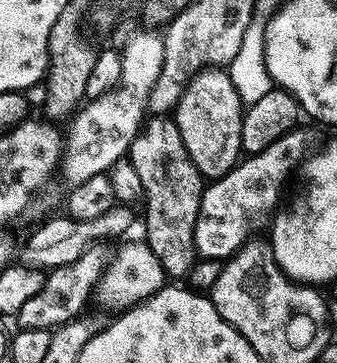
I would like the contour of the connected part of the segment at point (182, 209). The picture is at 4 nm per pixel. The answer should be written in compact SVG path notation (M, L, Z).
M156 113L141 126L140 132L134 137L134 141L128 150L127 160L134 165L138 172L138 178L142 180L144 190L143 206L148 206L144 211L144 235L143 238L148 248L158 257L165 276L172 281L180 281L183 275L192 271L192 266L198 262L198 254L195 247L195 222L198 221L199 203L202 201L206 180L200 174L199 169L190 161L190 153L186 153L186 144L182 142L182 133L178 133L178 125L175 118L164 113Z

